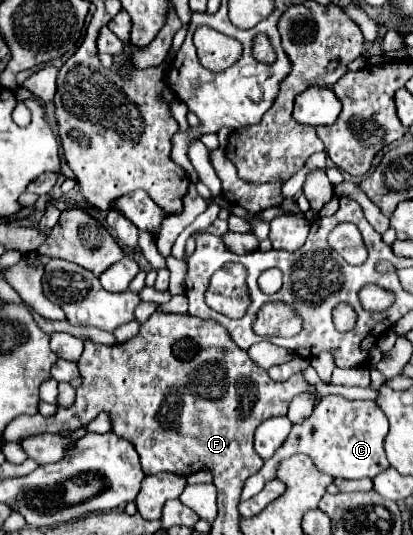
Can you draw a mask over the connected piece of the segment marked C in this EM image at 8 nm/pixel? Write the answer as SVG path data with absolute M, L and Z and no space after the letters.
M327 394L315 404L313 414L307 420L293 424L291 434L287 436L283 446L275 452L271 462L263 464L263 468L257 474L247 478L241 500L249 500L251 496L259 494L265 482L269 478L275 478L277 462L293 454L307 454L321 472L333 478L365 478L365 476L375 478L375 474L391 466L383 450L387 430L389 430L387 416L379 406L375 406L373 400L347 400L337 394Z

